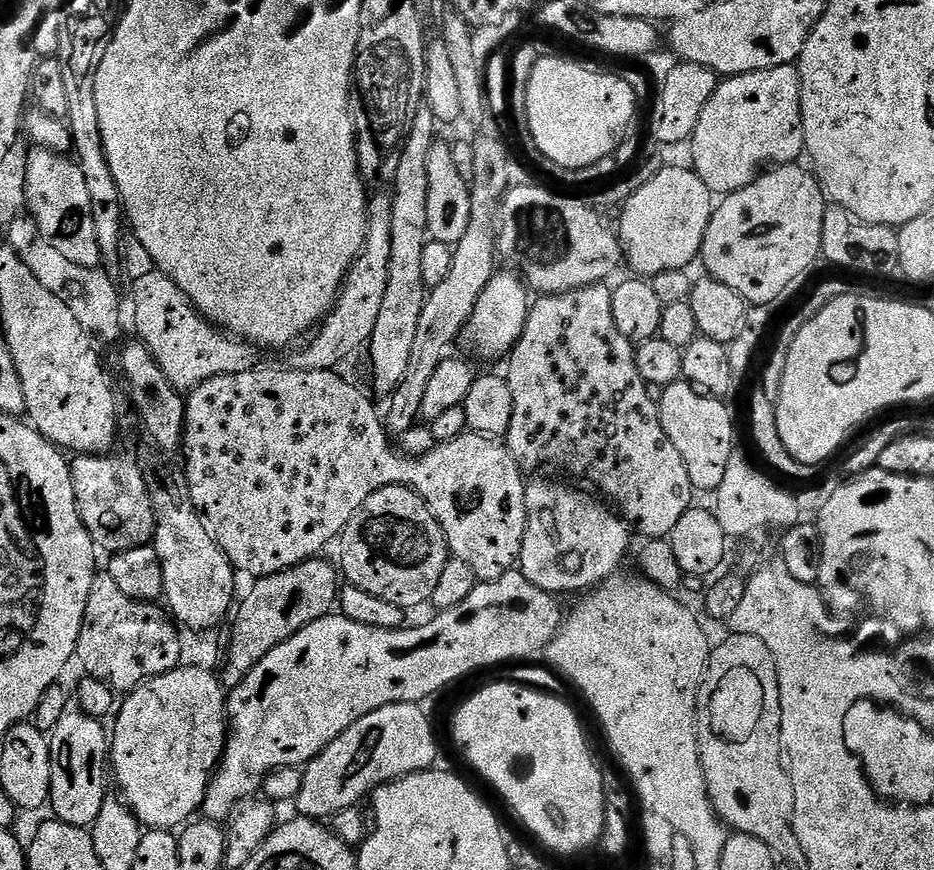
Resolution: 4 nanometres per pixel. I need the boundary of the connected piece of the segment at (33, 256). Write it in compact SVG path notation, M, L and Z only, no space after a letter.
M43 242L33 244L31 250L23 253L23 257L24 264L30 266L30 274L34 274L34 278L38 278L38 282L42 282L46 290L62 298L70 306L70 310L74 310L74 318L78 318L78 322L88 333L98 332L102 336L119 334L120 320L116 317L116 311L119 310L120 304L116 301L115 290L103 276L103 271L78 266L70 262L70 258L62 258L60 251L54 250L54 246Z

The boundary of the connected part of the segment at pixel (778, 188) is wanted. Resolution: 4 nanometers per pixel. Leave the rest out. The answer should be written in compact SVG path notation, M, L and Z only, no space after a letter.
M776 166L771 170L765 171L763 174L757 175L755 180L750 182L750 186L746 186L737 192L727 193L723 197L724 200L715 205L712 210L712 217L706 226L706 234L704 241L700 247L699 259L704 260L704 268L711 279L722 282L722 286L730 286L730 290L738 293L744 301L752 306L772 306L772 303L791 286L795 280L800 280L812 267L819 261L822 256L822 222L824 221L824 209L826 207L826 197L824 191L820 188L820 182L815 175L807 167L796 168L800 166Z

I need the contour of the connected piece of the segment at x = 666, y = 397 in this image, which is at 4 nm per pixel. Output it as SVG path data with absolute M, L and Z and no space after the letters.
M683 378L663 389L658 396L662 430L666 430L666 438L674 442L674 450L682 454L686 474L690 474L690 482L697 493L715 493L722 484L730 456L737 447L732 412L724 404L727 403L723 399L697 390Z

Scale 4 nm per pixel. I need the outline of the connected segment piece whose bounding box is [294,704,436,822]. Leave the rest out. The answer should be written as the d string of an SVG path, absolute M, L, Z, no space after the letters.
M391 704L351 724L303 769L302 790L298 790L294 801L294 807L300 811L297 813L324 822L338 810L357 807L363 796L364 799L371 797L376 789L391 780L429 771L436 760L432 722L429 716L422 714L419 704Z

